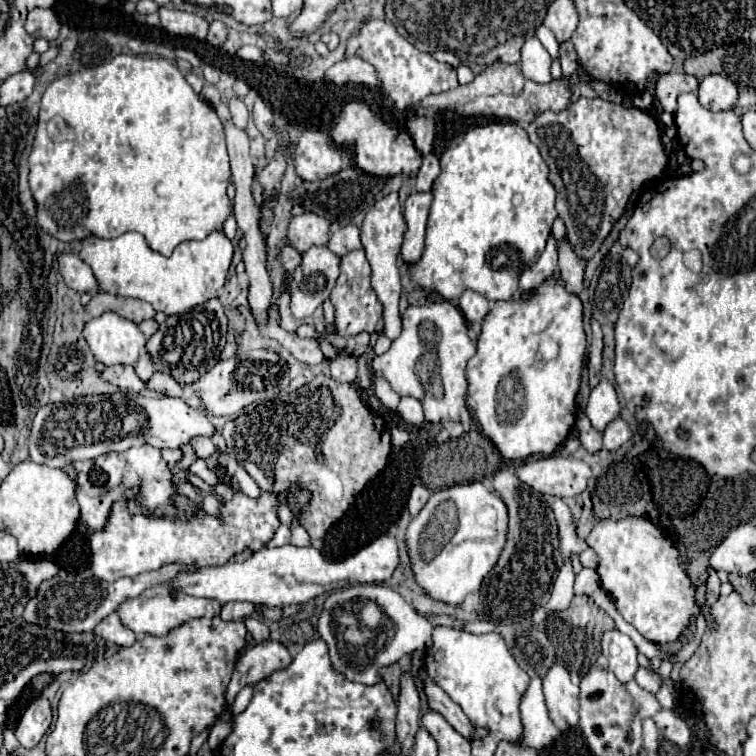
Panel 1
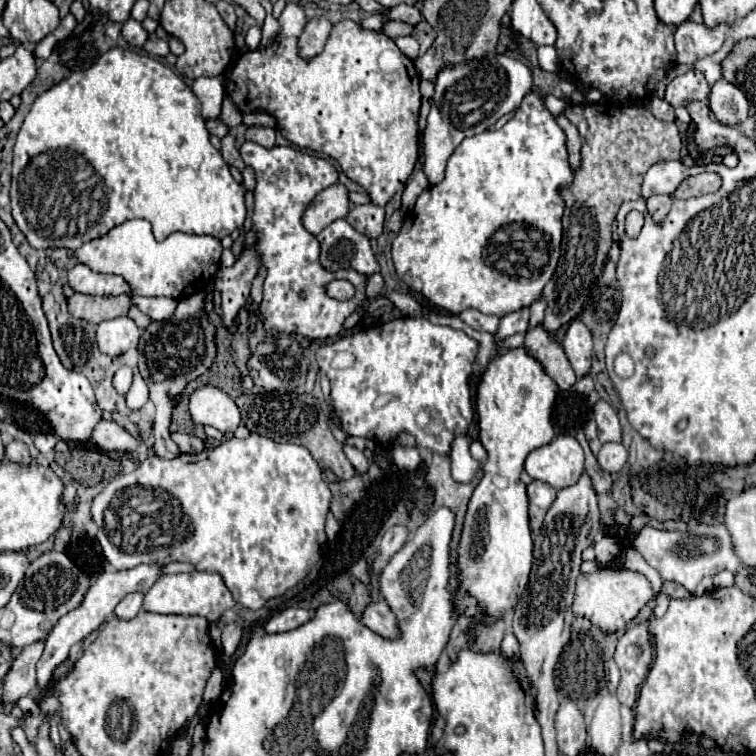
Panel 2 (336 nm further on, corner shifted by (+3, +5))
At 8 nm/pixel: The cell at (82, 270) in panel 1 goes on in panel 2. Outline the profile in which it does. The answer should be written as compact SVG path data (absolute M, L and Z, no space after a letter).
M76 264L68 270L68 282L76 292L92 294L92 296L130 296L130 284L116 274L96 274L84 264Z

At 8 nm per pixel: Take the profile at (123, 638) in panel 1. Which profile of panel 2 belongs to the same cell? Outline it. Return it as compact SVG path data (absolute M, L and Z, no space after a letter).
M138 592L128 594L128 596L116 606L114 614L116 614L118 618L122 618L122 620L130 620L130 618L134 618L134 616L140 612L142 602L144 602L144 594L138 594Z

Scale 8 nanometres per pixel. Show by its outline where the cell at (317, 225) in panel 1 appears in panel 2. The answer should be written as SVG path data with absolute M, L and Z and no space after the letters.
M334 184L322 190L304 214L304 226L312 234L320 234L328 224L338 218L344 218L350 210L350 198L344 184Z

